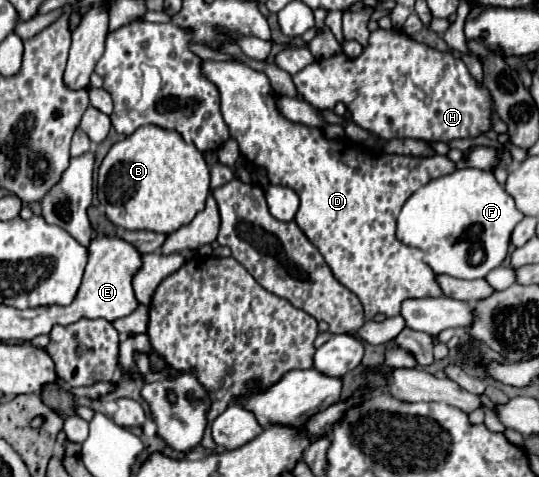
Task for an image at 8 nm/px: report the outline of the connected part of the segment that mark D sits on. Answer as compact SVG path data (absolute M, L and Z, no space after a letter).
M202 62L202 74L214 82L220 90L220 104L224 122L230 128L230 136L238 142L240 154L246 158L252 170L262 168L270 184L280 184L292 188L300 198L300 210L296 212L296 224L306 234L306 238L320 250L336 280L350 288L362 302L366 318L376 314L396 316L400 314L402 302L410 298L434 298L442 296L442 288L436 282L434 270L422 260L418 248L408 248L394 240L396 218L404 202L424 184L452 174L456 164L448 156L436 154L434 158L412 158L396 156L384 152L362 150L344 138L326 138L322 130L308 128L302 124L292 124L278 110L278 94L272 90L270 80L264 72L256 72L242 62Z

